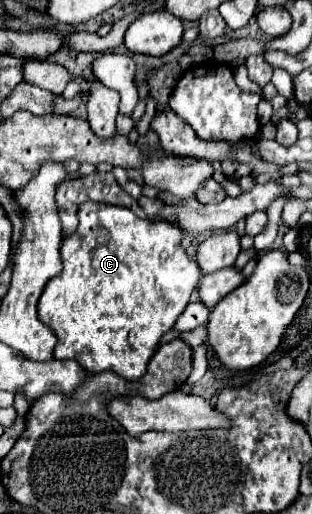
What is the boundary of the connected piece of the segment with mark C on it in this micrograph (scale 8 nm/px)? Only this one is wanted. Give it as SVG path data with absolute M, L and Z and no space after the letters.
M85 202L85 204L79 206L79 228L77 228L77 232L71 234L61 244L61 258L63 258L63 270L61 270L61 274L53 276L47 282L47 286L45 286L45 290L43 290L41 298L39 298L39 306L37 306L39 320L45 326L49 326L53 330L53 334L57 336L57 346L55 346L55 352L53 352L55 360L77 360L91 374L111 370L111 372L119 374L125 380L137 380L137 378L145 376L149 358L157 350L157 344L159 344L161 336L165 332L169 332L173 328L173 324L177 322L177 318L183 314L185 306L191 300L191 294L197 288L199 278L201 278L201 268L181 248L181 232L175 226L171 226L169 222L143 220L143 218L135 216L129 208L123 208L123 206L113 206L113 204L103 204L103 202Z

